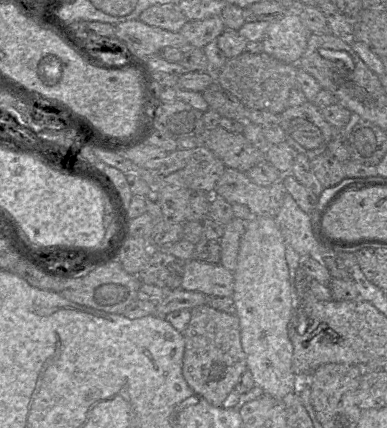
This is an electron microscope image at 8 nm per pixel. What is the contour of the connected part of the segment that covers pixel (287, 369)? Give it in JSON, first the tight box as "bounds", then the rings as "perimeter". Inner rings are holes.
{"bounds":[231,216,296,399],"perimeter":[[[252,216],[240,240],[231,297],[240,322],[240,342],[247,370],[251,372],[255,386],[276,399],[295,391],[296,377],[291,368],[293,346],[288,337],[294,288],[290,284],[285,252],[286,244],[274,218]]]}

